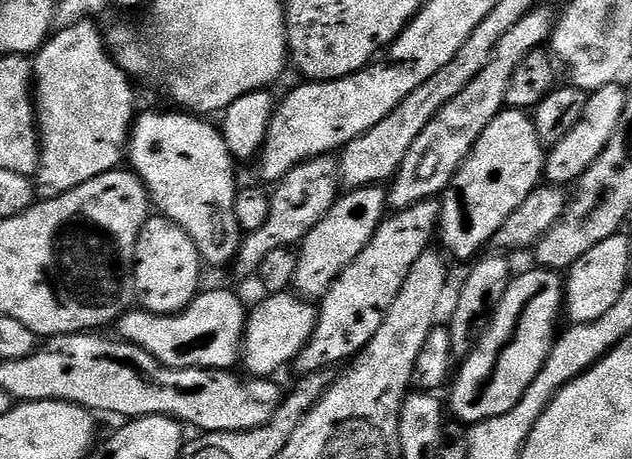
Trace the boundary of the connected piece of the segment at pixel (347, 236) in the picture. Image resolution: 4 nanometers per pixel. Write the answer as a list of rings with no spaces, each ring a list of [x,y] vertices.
[[[366,185],[344,192],[325,219],[321,219],[321,223],[317,223],[317,227],[313,227],[298,246],[294,292],[304,299],[322,299],[341,271],[345,271],[345,267],[365,251],[369,239],[373,239],[377,227],[388,213],[389,193],[383,185]]]

